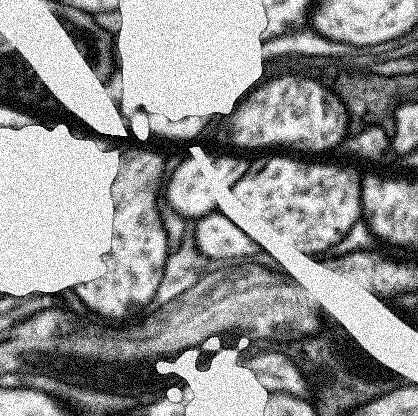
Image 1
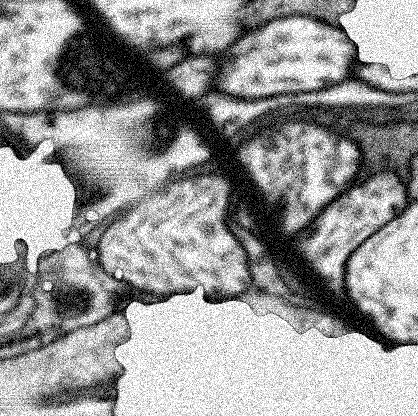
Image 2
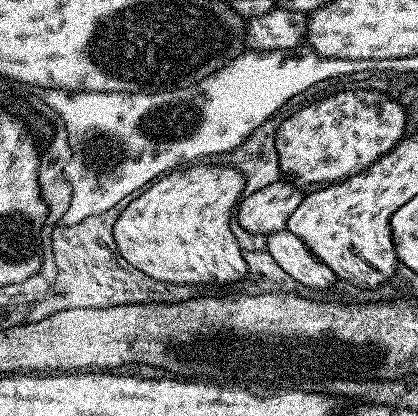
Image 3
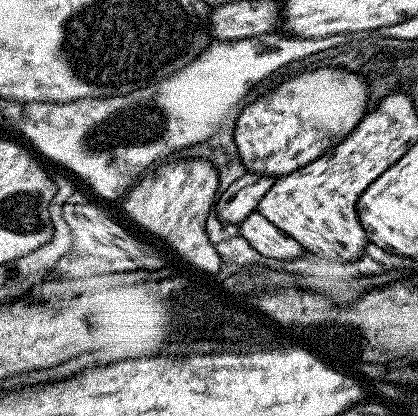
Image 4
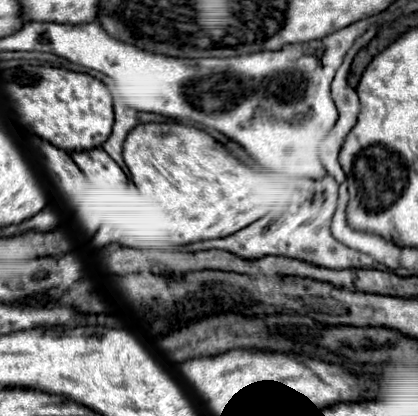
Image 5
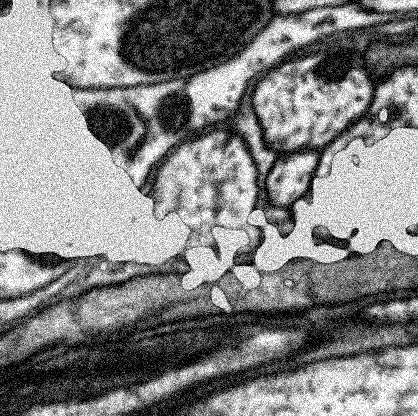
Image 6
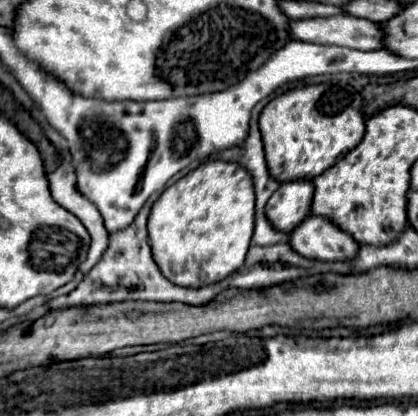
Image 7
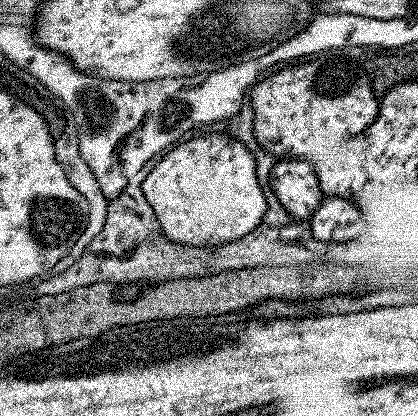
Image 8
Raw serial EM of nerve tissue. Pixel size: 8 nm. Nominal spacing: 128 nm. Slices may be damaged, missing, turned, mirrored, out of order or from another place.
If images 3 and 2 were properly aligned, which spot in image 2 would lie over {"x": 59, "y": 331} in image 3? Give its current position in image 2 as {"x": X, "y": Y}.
{"x": 50, "y": 358}

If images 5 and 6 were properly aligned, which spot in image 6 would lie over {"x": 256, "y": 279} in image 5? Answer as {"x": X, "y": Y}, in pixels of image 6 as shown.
{"x": 152, "y": 310}

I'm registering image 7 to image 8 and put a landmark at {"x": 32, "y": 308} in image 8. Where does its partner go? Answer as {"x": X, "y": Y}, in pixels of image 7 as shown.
{"x": 32, "y": 328}

